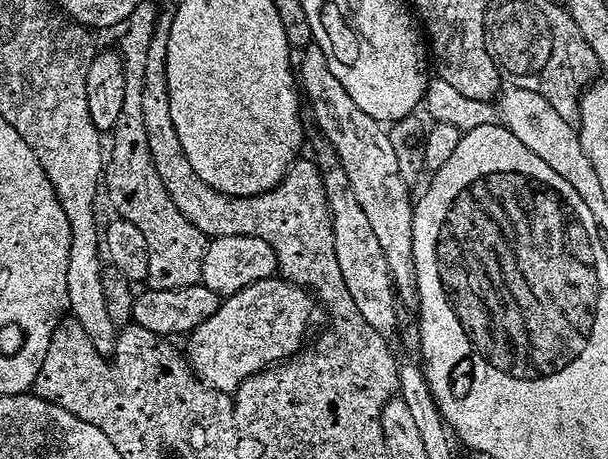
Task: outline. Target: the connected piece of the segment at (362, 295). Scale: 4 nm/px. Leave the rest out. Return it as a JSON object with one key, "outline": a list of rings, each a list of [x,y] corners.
{"outline":[[[322,148],[315,154],[315,162],[321,170],[329,216],[333,222],[335,257],[339,261],[339,273],[343,273],[343,285],[347,285],[347,293],[351,293],[351,301],[355,301],[355,309],[365,323],[371,325],[380,335],[392,336],[392,331],[397,327],[399,303],[395,298],[393,279],[387,269],[387,257],[383,257],[383,249],[379,249],[375,232],[371,230],[359,201],[355,201],[355,193],[351,193],[351,181],[347,181],[347,173],[343,173],[339,157],[332,148]]]}

